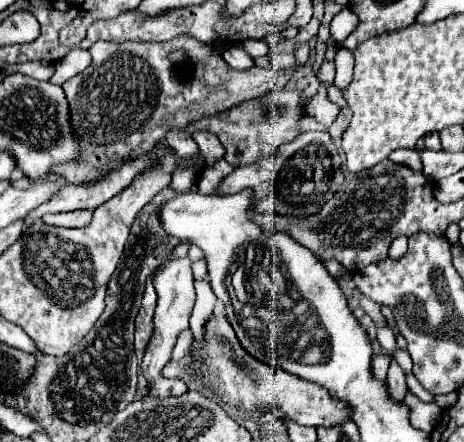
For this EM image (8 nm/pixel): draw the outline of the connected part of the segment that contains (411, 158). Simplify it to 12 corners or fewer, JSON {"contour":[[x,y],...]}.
{"contour":[[416,149],[393,151],[389,160],[423,171],[423,164]]}

